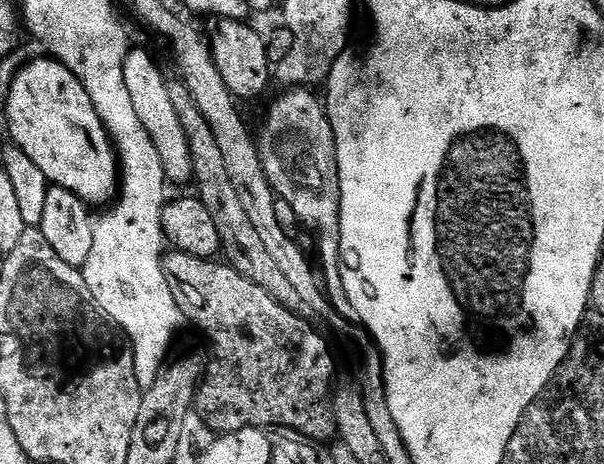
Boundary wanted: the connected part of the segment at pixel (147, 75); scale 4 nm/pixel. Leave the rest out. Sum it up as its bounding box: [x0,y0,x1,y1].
[124,47,193,184]

